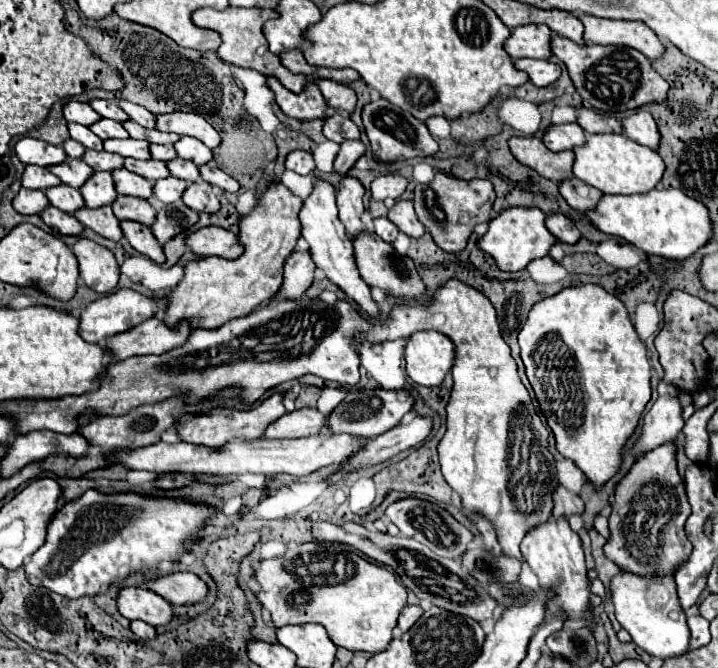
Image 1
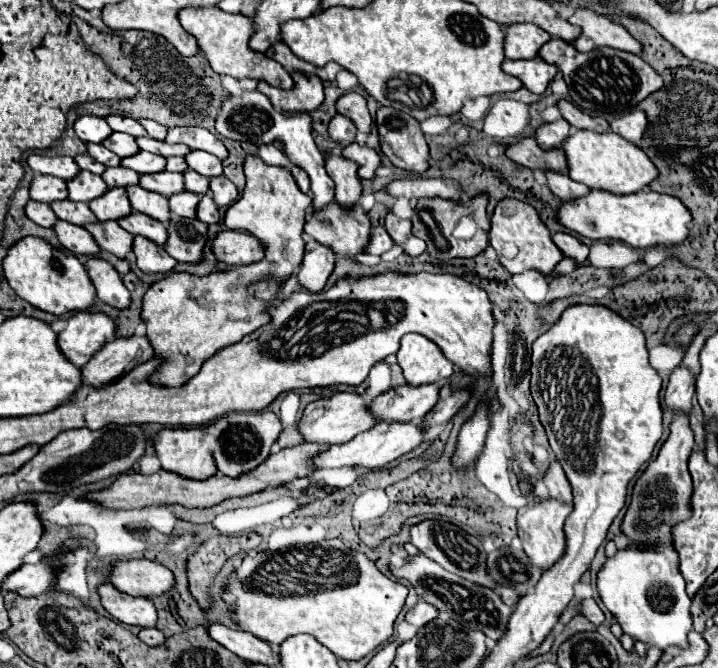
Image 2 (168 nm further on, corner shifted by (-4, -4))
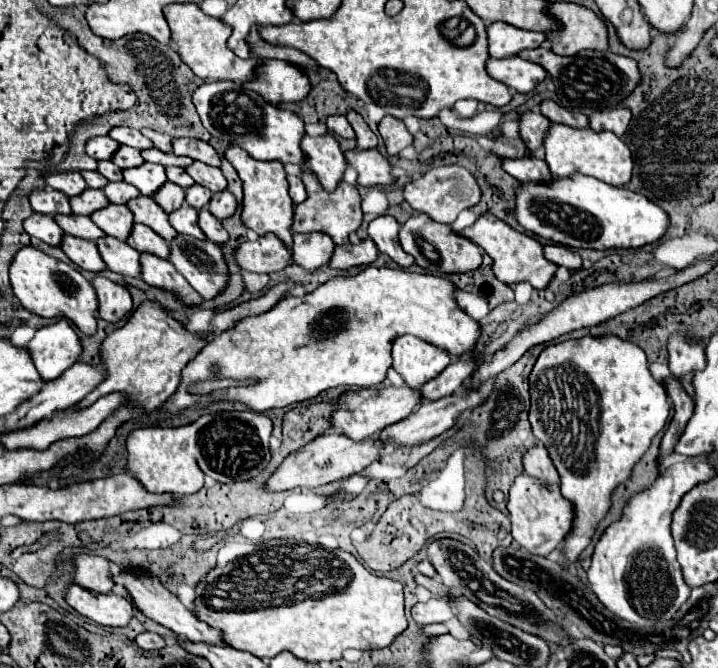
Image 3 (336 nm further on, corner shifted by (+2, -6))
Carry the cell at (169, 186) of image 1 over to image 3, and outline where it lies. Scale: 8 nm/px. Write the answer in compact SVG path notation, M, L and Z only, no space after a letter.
M182 204L178 210L170 212L170 224L180 234L190 234L194 238L206 238L204 232L198 226L198 210L194 210L190 204Z

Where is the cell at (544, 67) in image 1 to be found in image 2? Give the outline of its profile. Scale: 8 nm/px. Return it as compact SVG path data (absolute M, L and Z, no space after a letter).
M532 58L532 60L504 60L502 62L502 70L510 76L516 76L530 92L534 94L544 94L546 86L550 84L550 80L556 76L556 66L546 64L540 58Z

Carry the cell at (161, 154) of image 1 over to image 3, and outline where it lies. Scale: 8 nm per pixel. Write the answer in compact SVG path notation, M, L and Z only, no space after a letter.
M168 166L166 168L166 176L168 176L170 182L174 182L178 186L184 186L184 188L188 188L188 186L194 184L194 180L186 174L186 170L184 168L178 168L178 166Z

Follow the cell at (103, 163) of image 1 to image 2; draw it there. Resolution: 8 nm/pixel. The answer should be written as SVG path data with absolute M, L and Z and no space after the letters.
M118 166L118 168L106 168L106 172L102 174L102 180L110 188L126 188L126 186L136 186L140 182L140 176L130 168Z

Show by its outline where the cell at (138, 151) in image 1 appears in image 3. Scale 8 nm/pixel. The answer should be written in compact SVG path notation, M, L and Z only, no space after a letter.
M144 162L142 166L136 168L126 168L122 170L124 180L134 184L140 194L152 196L154 190L158 190L158 186L162 186L166 182L166 174L164 174L164 166L152 164L152 162Z

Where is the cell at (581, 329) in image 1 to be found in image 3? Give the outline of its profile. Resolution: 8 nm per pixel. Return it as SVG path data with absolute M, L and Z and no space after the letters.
M616 334L584 336L580 340L546 346L530 372L530 398L530 424L534 436L546 446L562 480L562 496L570 500L574 508L574 526L558 548L564 558L562 566L570 568L592 542L598 522L606 518L614 488L630 478L634 464L644 456L652 438L664 428L670 402L662 382L650 374L644 350L636 342L622 340Z

